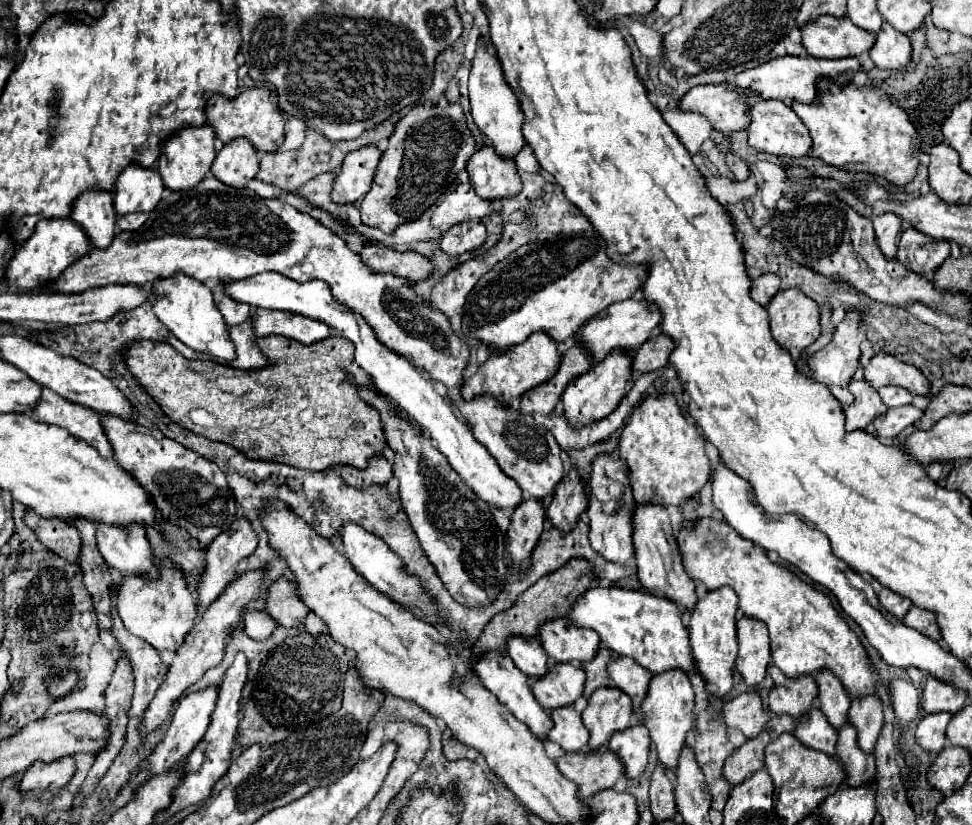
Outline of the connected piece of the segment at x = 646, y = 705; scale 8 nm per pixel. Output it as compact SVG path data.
M668 670L652 678L648 696L642 702L642 714L646 720L646 728L650 730L650 738L656 744L658 762L676 772L678 756L686 746L686 736L694 726L694 690L688 676L682 670Z

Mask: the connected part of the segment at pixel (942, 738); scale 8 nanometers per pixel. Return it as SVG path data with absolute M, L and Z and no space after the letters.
M948 712L924 716L916 728L916 742L930 754L938 754L946 746L946 726L950 718L952 714Z

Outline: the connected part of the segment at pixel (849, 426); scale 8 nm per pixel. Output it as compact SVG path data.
M852 380L850 392L854 394L854 402L844 410L846 414L846 430L862 430L876 416L884 414L888 408L878 396L876 388L872 388L866 380Z

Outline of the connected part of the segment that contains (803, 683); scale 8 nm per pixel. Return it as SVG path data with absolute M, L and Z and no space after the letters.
M812 676L788 678L784 686L770 690L770 712L788 714L796 720L804 718L816 704L818 684Z

